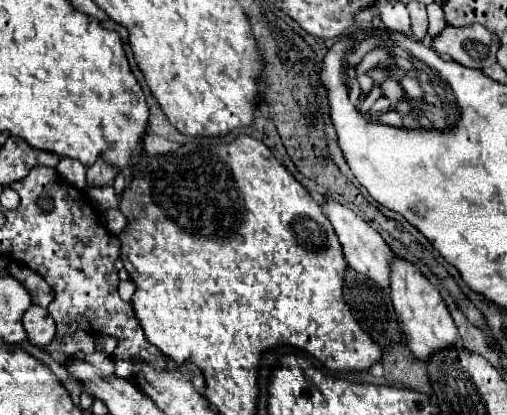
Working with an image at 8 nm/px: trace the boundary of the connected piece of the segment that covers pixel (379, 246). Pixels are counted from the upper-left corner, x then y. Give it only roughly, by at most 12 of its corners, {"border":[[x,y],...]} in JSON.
{"border":[[322,201],[346,263],[388,287],[392,251],[338,201]]}

